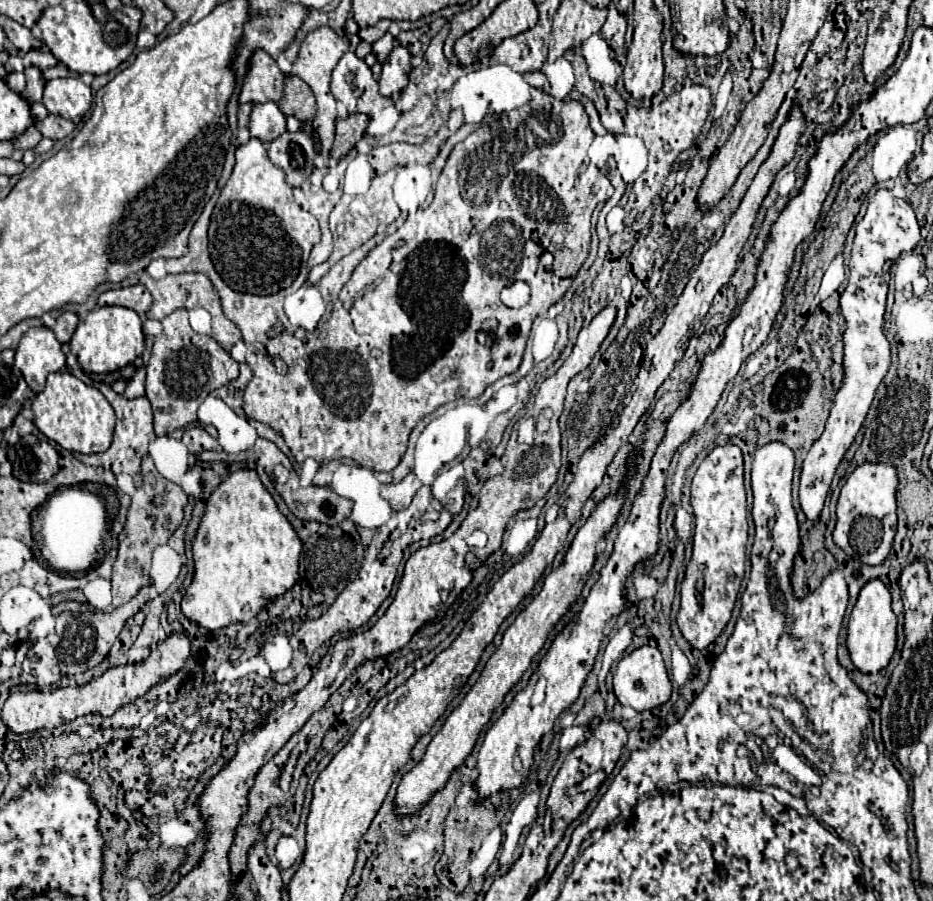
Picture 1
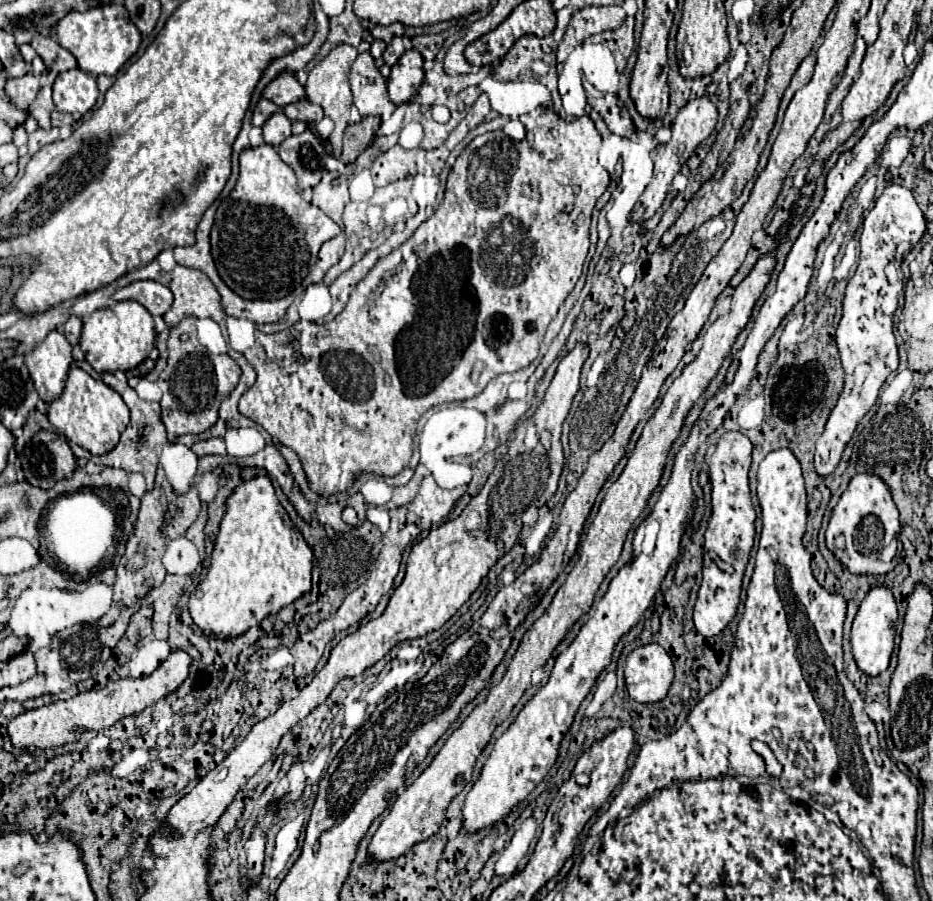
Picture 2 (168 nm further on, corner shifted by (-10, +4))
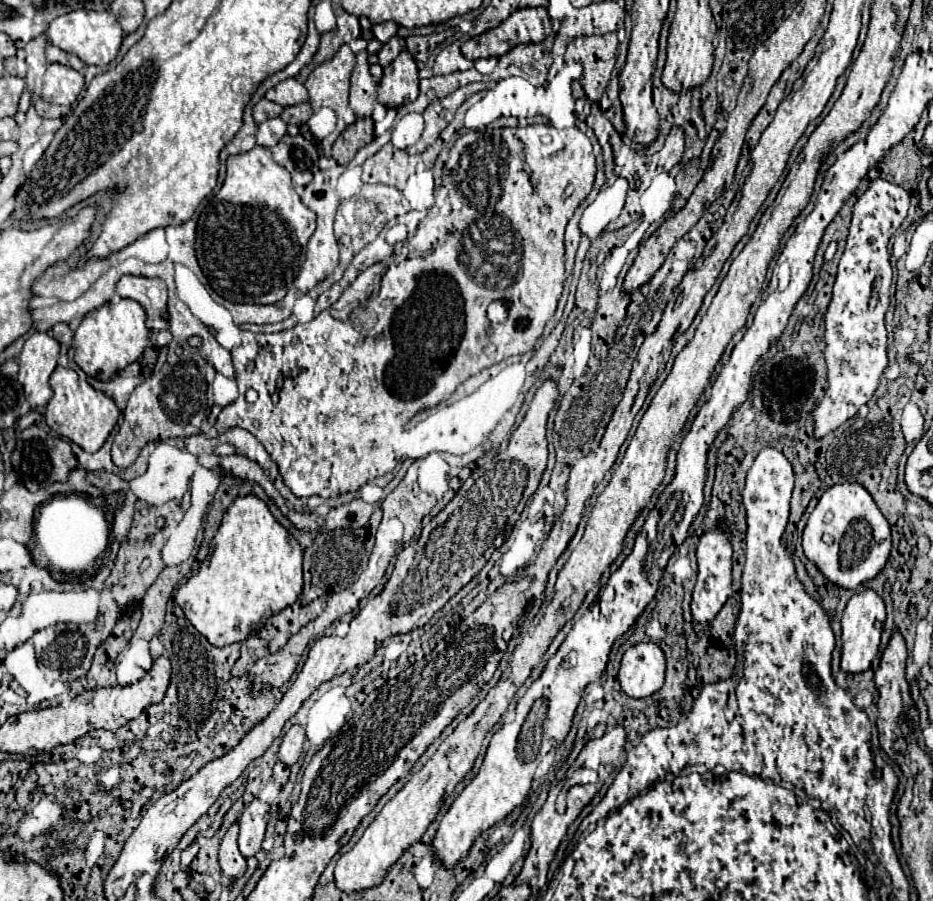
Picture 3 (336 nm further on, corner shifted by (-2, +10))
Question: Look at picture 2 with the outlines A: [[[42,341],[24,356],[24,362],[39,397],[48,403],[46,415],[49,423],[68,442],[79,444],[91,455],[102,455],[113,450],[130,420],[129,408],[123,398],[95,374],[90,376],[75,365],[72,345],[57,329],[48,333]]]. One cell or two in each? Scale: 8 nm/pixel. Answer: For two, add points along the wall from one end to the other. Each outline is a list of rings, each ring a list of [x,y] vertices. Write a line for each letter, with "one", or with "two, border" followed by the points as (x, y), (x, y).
A: two, border (74, 363), (68, 368), (60, 393), (48, 403)

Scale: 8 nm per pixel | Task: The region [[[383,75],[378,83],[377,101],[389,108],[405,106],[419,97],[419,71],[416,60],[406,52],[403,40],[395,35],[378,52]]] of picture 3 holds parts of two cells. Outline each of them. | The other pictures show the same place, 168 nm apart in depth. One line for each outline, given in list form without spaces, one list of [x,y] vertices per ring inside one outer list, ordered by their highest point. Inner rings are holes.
[[[395,35],[392,40],[389,40],[389,43],[382,45],[381,51],[378,52],[378,64],[383,68],[389,67],[389,64],[393,63],[393,60],[396,60],[397,56],[400,56],[400,52],[404,50],[403,40]]]
[[[406,49],[402,50],[389,67],[383,68],[377,101],[387,109],[399,108],[415,101],[419,97],[418,75],[416,60]]]

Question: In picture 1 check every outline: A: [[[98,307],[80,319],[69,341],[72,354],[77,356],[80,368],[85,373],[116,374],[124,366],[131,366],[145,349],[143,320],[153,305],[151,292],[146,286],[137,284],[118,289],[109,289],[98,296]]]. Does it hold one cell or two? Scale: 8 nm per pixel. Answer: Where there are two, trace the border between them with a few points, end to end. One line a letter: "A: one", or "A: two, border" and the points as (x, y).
A: two, border (98, 307), (114, 304), (123, 305), (133, 309), (143, 318)

